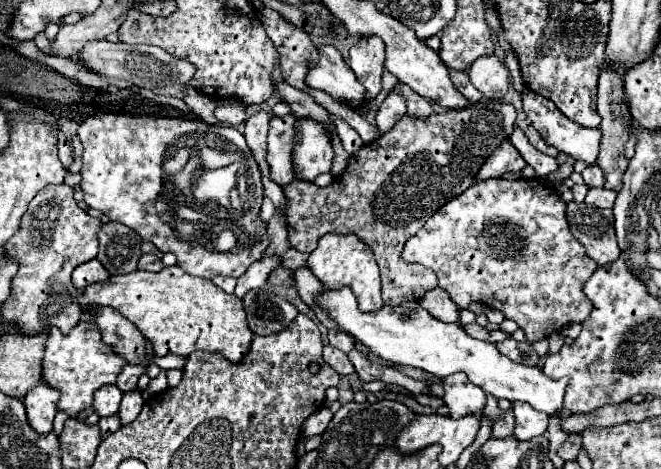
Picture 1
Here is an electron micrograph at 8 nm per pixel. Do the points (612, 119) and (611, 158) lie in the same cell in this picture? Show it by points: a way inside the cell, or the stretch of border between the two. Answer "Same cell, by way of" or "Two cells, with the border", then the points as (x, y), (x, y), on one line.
Same cell, by way of (607, 137)

